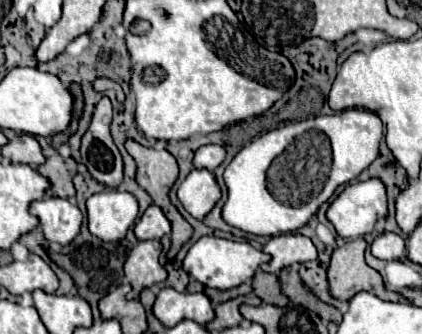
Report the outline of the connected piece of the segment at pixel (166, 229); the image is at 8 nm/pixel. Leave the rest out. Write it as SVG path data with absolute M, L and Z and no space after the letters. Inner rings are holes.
M151 204L135 224L137 240L159 240L171 232L171 222L165 218L159 206Z

